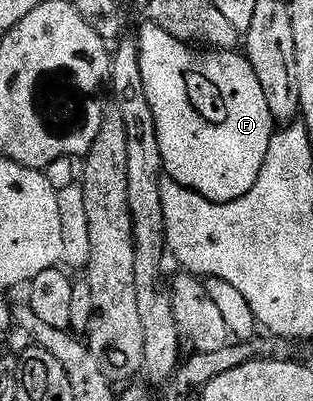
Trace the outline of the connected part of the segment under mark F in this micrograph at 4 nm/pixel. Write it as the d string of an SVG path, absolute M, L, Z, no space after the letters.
M145 22L141 33L135 36L139 46L139 70L143 70L143 90L147 94L147 102L151 102L151 114L155 114L155 130L159 134L159 154L163 158L163 172L168 179L179 182L184 188L198 192L203 198L215 204L226 204L232 200L243 198L255 186L259 178L259 170L263 170L263 162L267 158L267 150L271 146L271 138L275 131L275 121L271 114L271 106L267 106L267 94L263 94L263 86L259 86L259 78L255 78L255 70L251 70L251 62L237 50L202 50L177 40L167 30L157 24Z

